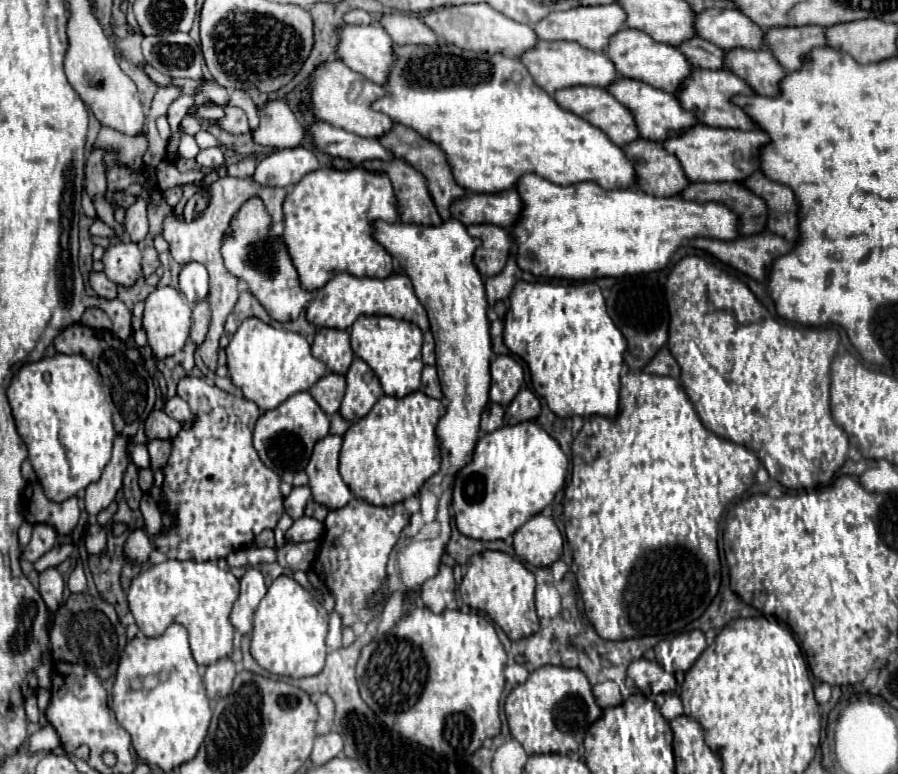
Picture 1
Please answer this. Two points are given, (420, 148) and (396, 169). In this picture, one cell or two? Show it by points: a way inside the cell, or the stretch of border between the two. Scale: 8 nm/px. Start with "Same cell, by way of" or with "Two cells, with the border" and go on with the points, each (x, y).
Two cells, with the border (395, 157), (404, 160), (405, 163), (413, 166), (424, 176), (430, 196), (443, 221)

